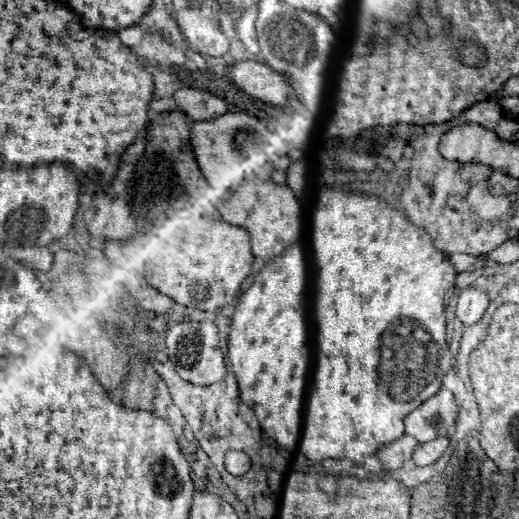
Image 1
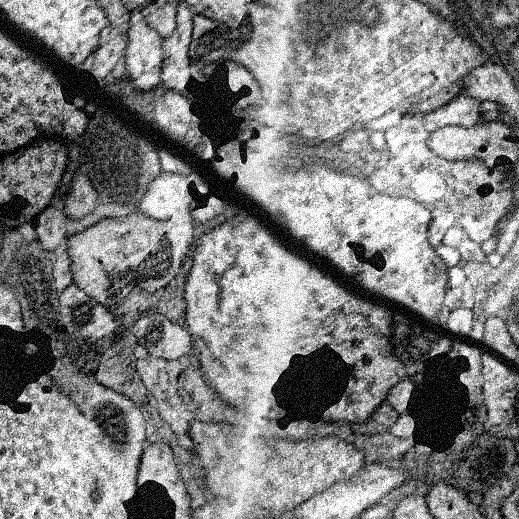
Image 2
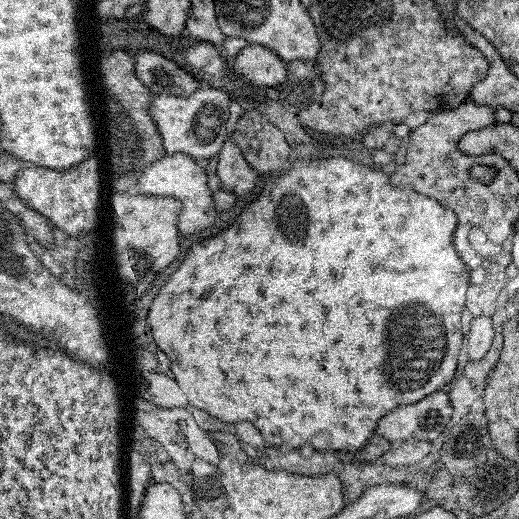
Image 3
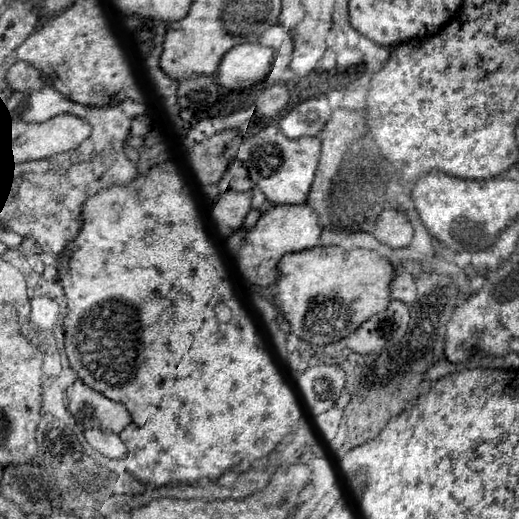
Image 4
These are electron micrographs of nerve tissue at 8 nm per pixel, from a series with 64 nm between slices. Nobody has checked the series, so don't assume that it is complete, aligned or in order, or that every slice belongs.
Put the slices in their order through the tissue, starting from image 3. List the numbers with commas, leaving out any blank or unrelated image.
3, 2, 4, 1

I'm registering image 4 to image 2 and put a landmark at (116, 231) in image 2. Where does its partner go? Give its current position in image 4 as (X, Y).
(355, 257)

